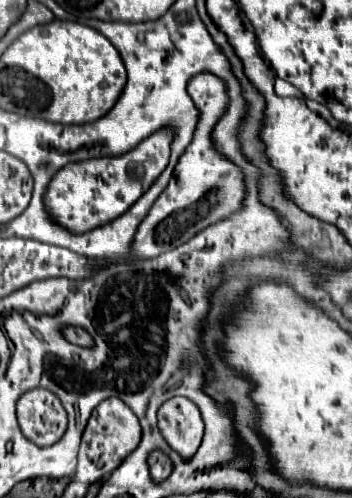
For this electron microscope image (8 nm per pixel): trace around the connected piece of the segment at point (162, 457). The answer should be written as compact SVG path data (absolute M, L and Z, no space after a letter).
M155 450L155 452L151 452L151 456L149 456L147 462L149 462L149 472L151 474L161 474L161 482L171 474L173 464L171 464L171 460L169 460L167 454Z

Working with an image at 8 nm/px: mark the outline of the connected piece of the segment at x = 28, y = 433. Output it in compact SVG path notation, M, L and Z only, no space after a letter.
M35 388L17 400L17 422L27 440L37 446L49 446L65 434L67 412L51 390Z

